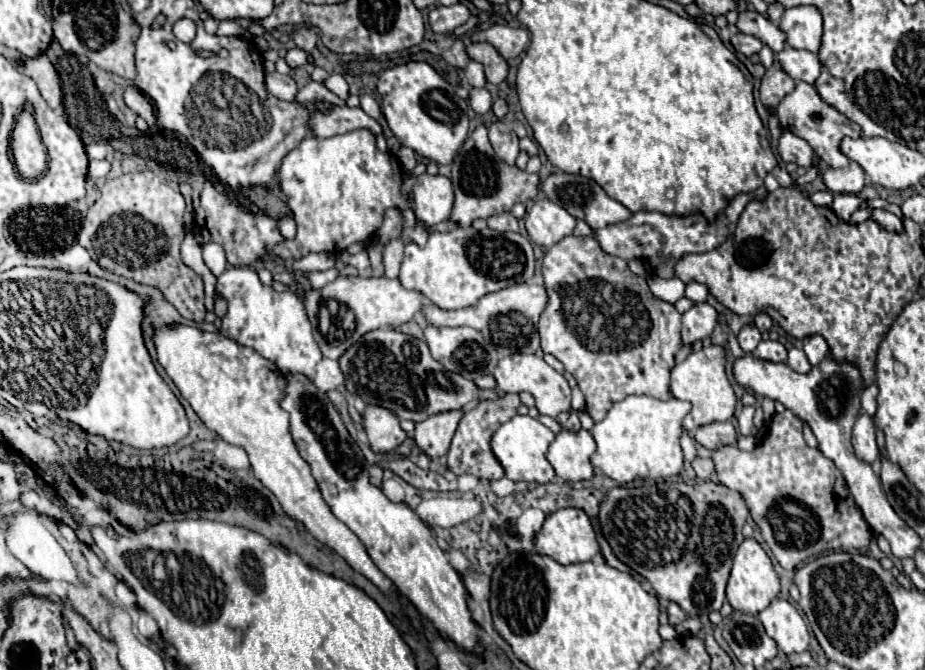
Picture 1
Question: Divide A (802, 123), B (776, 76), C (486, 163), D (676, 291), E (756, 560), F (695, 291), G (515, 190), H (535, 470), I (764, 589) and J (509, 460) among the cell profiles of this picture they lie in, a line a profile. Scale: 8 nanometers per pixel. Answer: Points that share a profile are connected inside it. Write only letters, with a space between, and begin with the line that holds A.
A
B
C G
D
E I
F
H J

